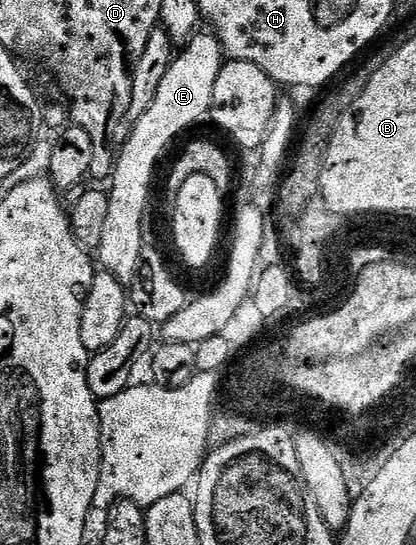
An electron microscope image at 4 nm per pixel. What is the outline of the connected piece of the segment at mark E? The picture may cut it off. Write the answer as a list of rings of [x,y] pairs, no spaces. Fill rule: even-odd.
[[[198,31],[193,38],[174,56],[173,65],[163,75],[151,107],[143,111],[138,121],[132,122],[129,138],[115,157],[113,176],[108,186],[109,206],[107,207],[107,227],[103,227],[103,243],[95,250],[96,260],[104,272],[115,275],[123,283],[132,283],[139,271],[143,252],[141,228],[145,225],[145,208],[149,205],[149,188],[153,185],[153,172],[161,161],[161,156],[169,149],[169,144],[184,129],[192,127],[196,121],[210,116],[213,107],[215,79],[223,64],[223,50],[216,36],[209,31]]]

